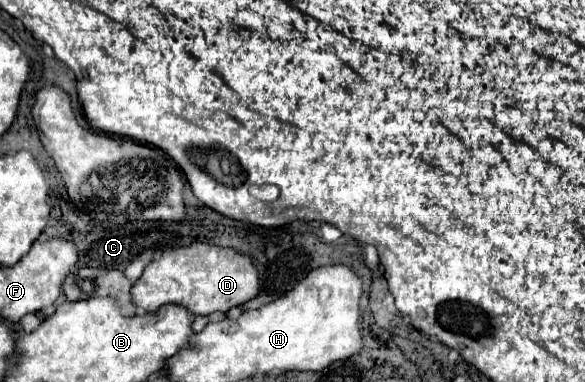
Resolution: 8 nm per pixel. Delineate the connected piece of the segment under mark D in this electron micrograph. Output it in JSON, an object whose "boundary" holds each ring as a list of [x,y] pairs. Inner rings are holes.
{"boundary":[[[192,243],[190,247],[168,249],[162,259],[148,263],[142,277],[132,285],[132,303],[146,313],[154,313],[158,307],[174,303],[186,307],[192,315],[212,315],[216,311],[226,313],[254,299],[258,291],[258,271],[248,257],[242,257],[234,249]]]}

